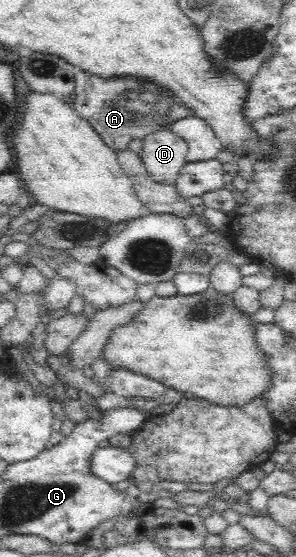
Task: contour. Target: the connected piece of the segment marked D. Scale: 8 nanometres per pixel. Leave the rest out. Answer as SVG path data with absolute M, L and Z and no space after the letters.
M161 130L143 139L141 160L155 182L174 185L188 163L188 144L170 130Z

